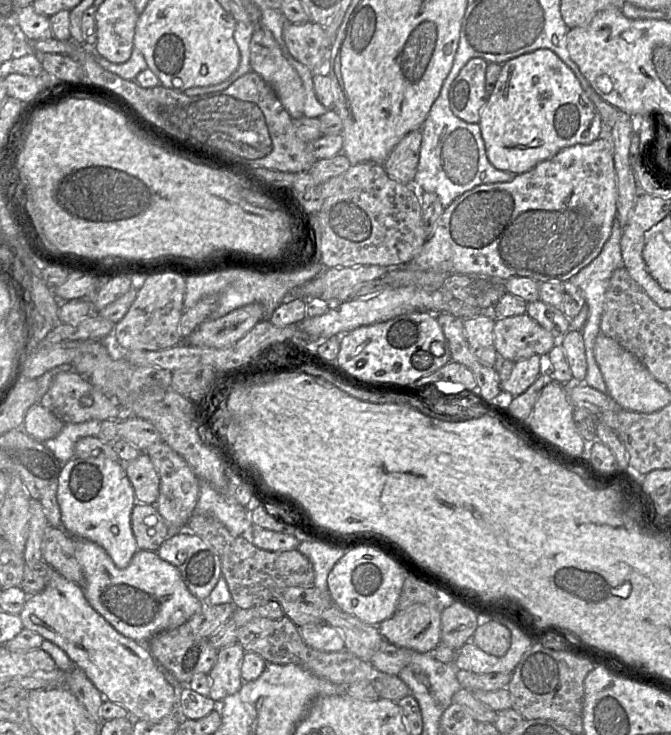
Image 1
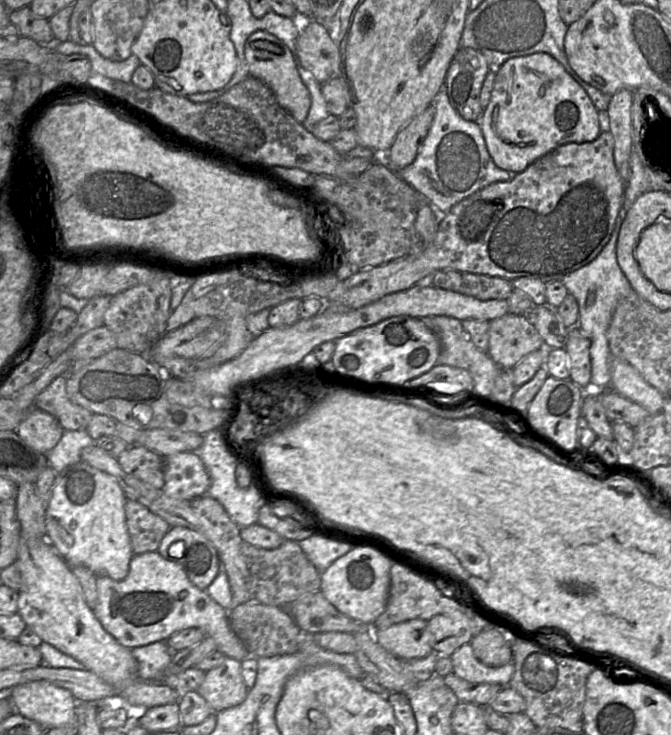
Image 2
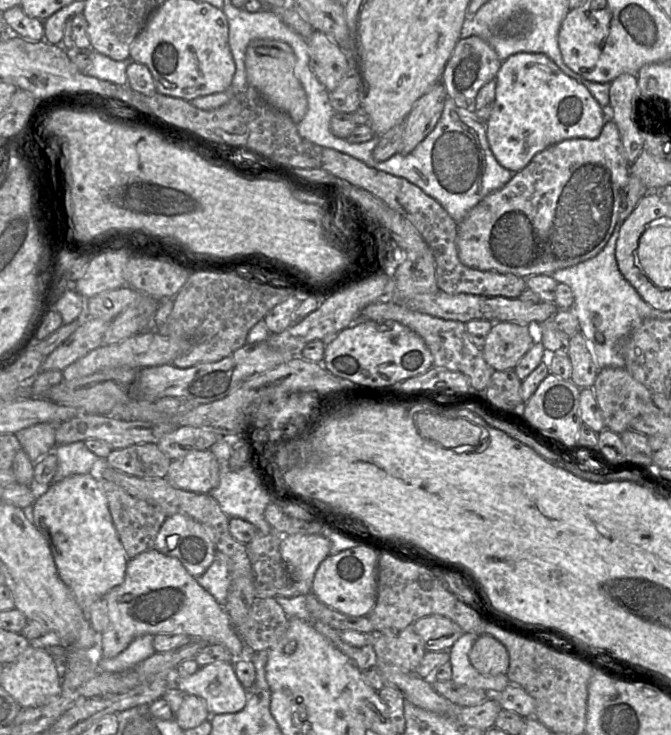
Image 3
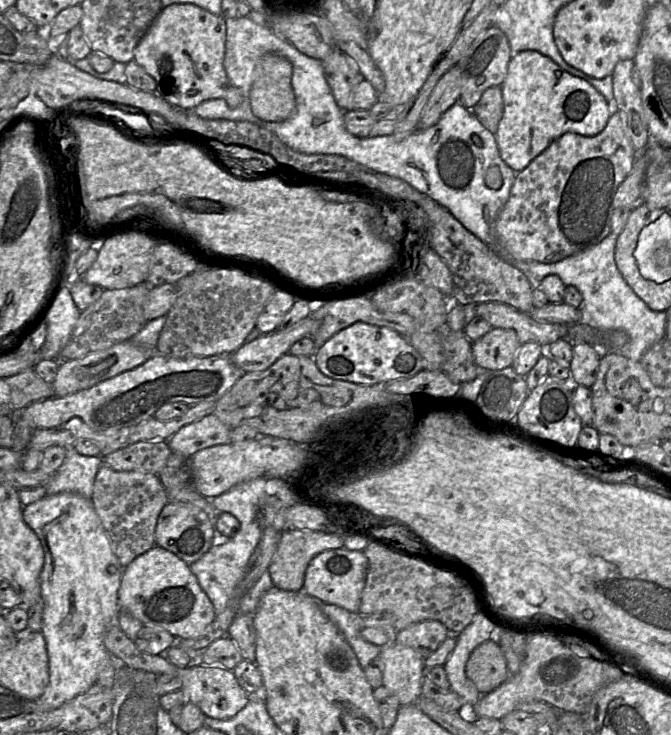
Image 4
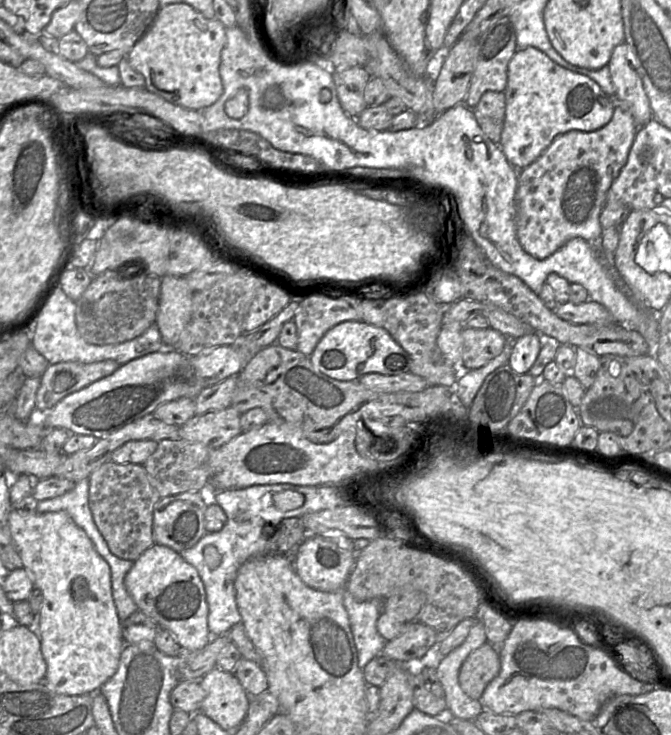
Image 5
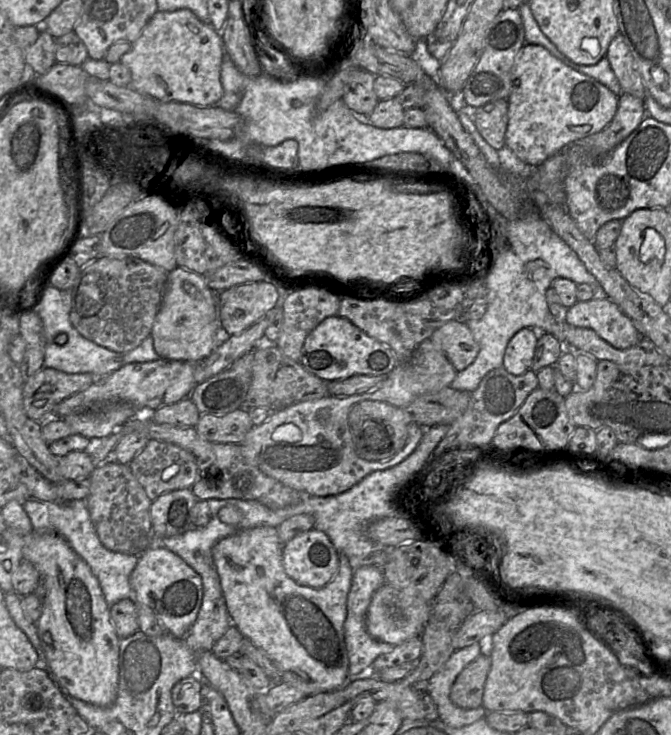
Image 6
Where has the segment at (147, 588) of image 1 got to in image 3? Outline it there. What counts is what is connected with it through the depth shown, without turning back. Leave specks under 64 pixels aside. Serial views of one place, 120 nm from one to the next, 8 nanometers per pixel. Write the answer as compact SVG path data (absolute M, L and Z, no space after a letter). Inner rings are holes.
M155 548L129 559L124 582L102 599L107 605L109 626L99 635L100 658L116 657L136 637L145 634L185 634L205 644L222 645L235 659L251 653L225 608L217 603L177 558L163 554Z

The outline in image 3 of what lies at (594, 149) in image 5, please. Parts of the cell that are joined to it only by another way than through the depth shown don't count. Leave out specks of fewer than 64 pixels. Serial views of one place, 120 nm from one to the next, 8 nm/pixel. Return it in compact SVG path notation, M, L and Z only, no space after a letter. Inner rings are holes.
M613 120L607 121L596 139L572 138L549 146L536 154L530 163L513 174L502 188L486 195L476 204L457 225L456 245L462 264L481 271L495 271L501 274L514 274L523 278L532 275L552 275L559 269L568 268L596 256L606 245L618 222L620 197L630 175L630 164L624 156L620 133Z

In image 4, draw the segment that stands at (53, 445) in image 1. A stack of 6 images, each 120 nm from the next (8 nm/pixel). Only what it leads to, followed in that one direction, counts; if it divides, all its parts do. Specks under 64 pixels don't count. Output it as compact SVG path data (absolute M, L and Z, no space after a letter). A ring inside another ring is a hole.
M73 447L67 448L63 464L46 485L46 495L70 492L91 499L95 477L102 464L102 456L84 456Z

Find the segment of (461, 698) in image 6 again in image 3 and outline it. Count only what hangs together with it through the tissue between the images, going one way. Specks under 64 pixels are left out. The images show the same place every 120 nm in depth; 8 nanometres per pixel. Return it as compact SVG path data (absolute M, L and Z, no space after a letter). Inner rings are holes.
M482 634L476 639L470 650L469 660L484 676L507 674L510 664L506 647L488 634Z

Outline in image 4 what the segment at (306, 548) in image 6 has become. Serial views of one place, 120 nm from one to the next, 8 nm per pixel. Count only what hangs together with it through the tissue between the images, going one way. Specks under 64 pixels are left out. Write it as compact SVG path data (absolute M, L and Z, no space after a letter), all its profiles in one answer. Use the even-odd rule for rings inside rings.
M345 548L325 550L310 561L305 572L303 592L317 601L359 612L367 570L368 559L363 551Z

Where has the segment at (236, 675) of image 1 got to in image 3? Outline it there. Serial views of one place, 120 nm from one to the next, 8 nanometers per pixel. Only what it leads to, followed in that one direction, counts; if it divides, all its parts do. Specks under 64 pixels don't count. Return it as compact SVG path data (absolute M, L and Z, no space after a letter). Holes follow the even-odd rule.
M233 662L200 667L187 677L173 677L173 685L184 695L201 698L210 715L236 713L246 705L249 692L238 680Z

